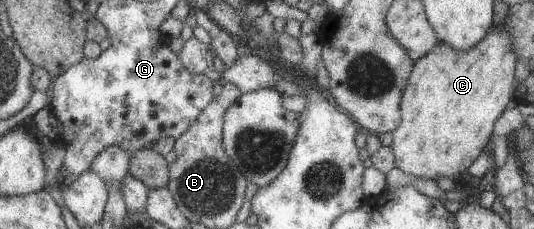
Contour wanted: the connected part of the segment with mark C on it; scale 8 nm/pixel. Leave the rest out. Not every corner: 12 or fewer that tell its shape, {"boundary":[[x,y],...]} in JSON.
{"boundary":[[505,24],[414,61],[394,166],[460,181],[512,100]]}

